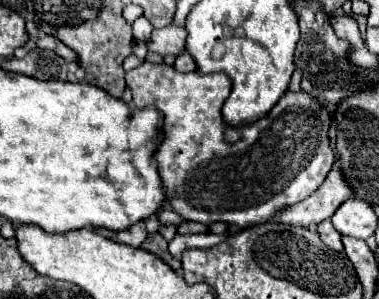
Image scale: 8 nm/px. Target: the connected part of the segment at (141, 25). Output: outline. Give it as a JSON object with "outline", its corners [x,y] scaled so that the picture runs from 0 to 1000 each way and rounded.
{"outline":[[[369,54],[348,87],[354,87],[354,127],[359,127],[359,134],[380,134],[380,140],[391,134],[391,120],[396,120],[401,100],[406,100],[401,80],[391,80],[391,67],[385,67],[380,54]]]}

